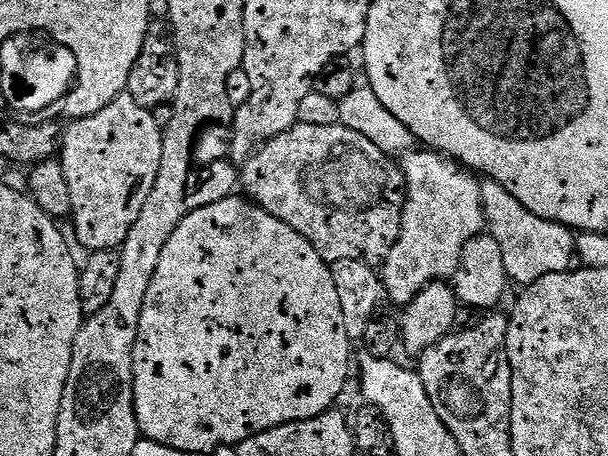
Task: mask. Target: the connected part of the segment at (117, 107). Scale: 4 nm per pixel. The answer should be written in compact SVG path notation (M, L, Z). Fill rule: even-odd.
M121 97L104 111L98 111L88 119L75 119L68 131L61 135L61 162L69 181L69 193L73 197L71 215L85 211L97 199L107 207L107 217L113 207L115 223L117 211L121 211L121 229L129 223L129 230L138 225L159 181L162 167L164 128L159 128L154 110L142 107L130 97ZM135 185L135 211L131 213L131 195Z

